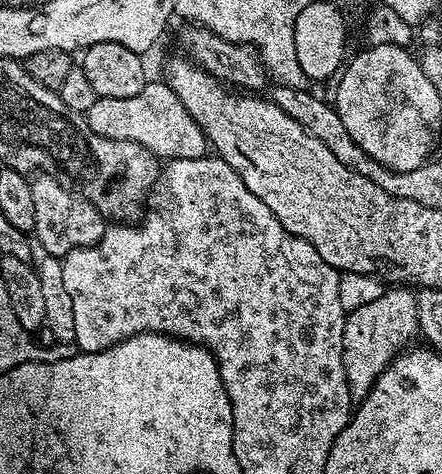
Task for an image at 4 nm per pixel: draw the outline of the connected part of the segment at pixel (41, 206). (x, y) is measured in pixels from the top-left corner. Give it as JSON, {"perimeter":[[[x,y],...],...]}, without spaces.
{"perimeter":[[[47,173],[37,174],[31,184],[34,193],[34,239],[44,246],[44,255],[63,257],[79,247],[94,245],[103,237],[106,217],[86,197]]]}

